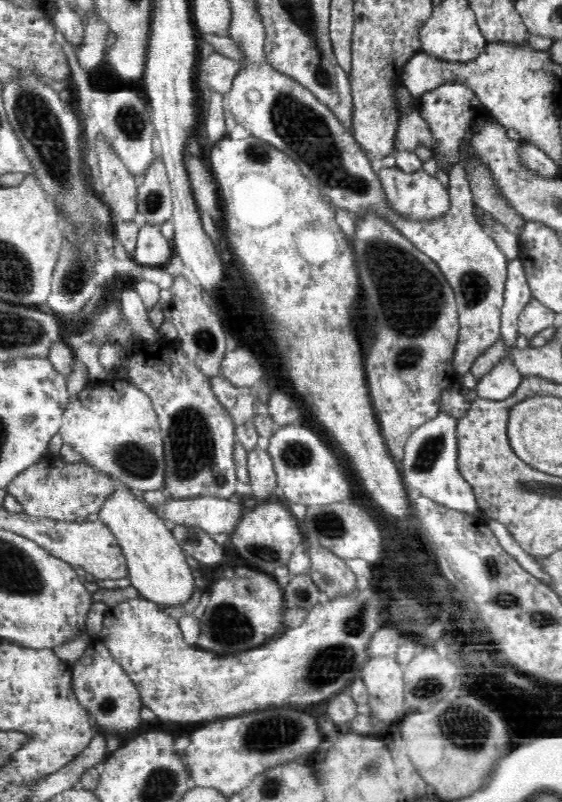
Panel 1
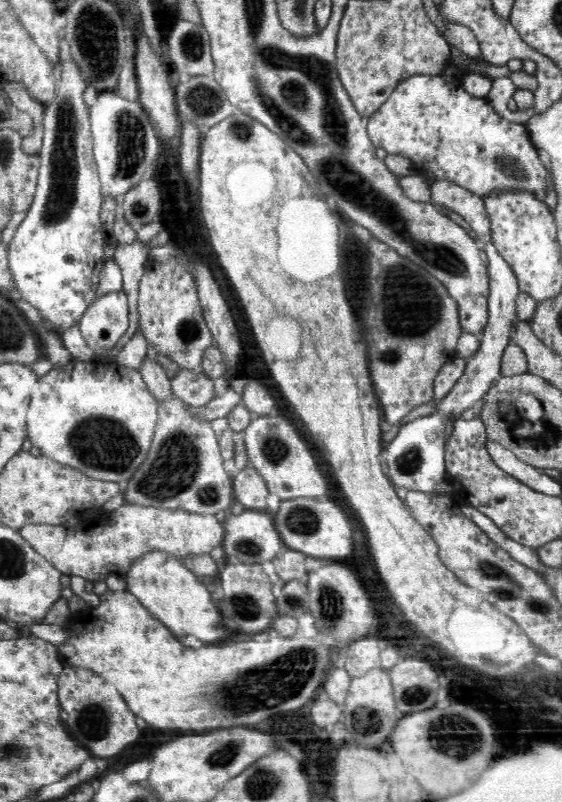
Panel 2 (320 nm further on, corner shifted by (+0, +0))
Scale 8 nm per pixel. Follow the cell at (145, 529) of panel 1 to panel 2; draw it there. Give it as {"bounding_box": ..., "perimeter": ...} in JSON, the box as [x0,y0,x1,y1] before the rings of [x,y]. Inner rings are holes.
{"bounding_box":[124,549,232,642],"perimeter":[[[159,549],[146,551],[131,563],[124,579],[127,591],[136,596],[140,604],[148,608],[176,637],[192,634],[202,642],[216,642],[232,636],[224,634],[219,609],[211,601],[208,588],[183,565],[182,559],[176,558],[175,555]]]}

